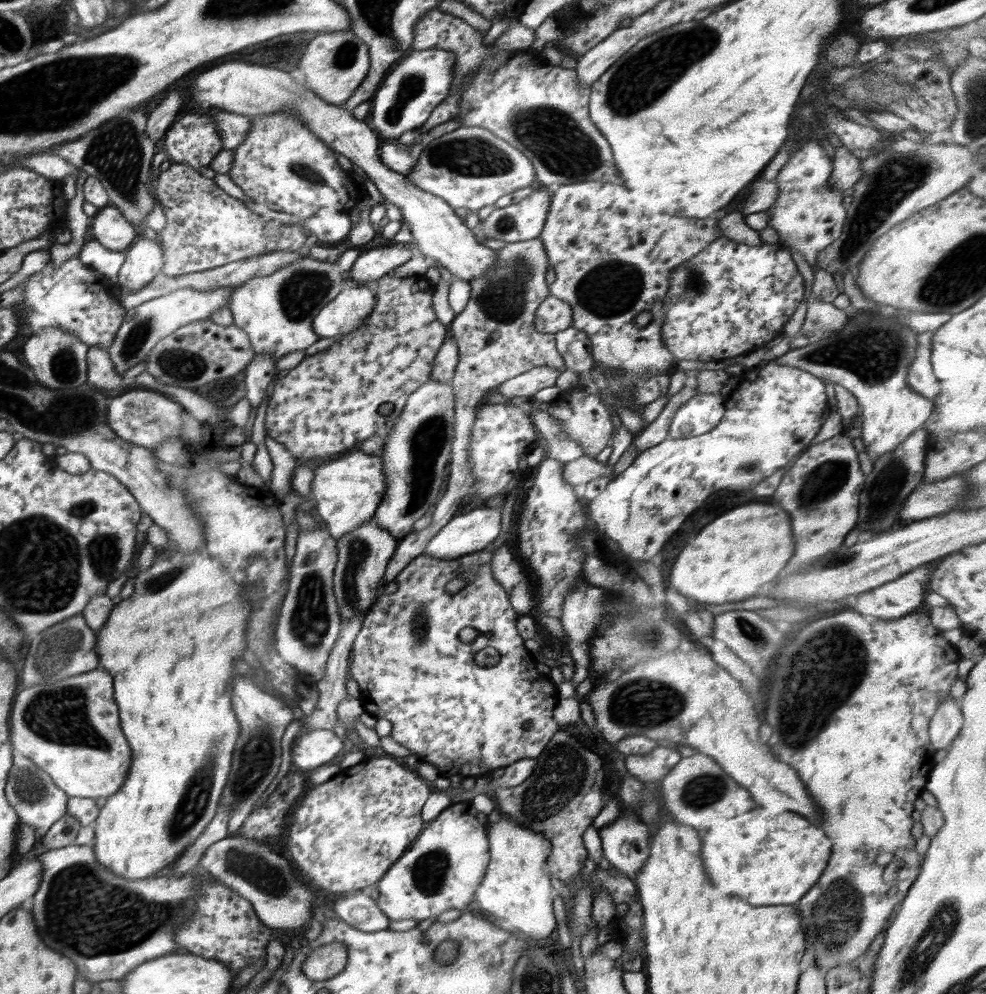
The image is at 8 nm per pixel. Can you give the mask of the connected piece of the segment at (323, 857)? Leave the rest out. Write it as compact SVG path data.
M370 756L370 758L365 758L365 760L355 766L339 770L338 774L331 777L326 783L312 786L312 790L304 792L302 800L294 805L294 812L291 812L287 824L288 840L286 840L287 852L290 852L290 856L292 856L293 865L297 871L308 876L314 886L320 886L326 892L340 892L342 894L342 892L359 891L366 888L366 886L370 886L370 884L374 884L374 882L378 882L386 874L386 871L408 850L409 846L425 827L426 824L422 821L420 812L422 812L424 802L426 802L431 792L432 785L430 781L419 775L417 770L408 768L398 758L388 758L388 756L375 758Z

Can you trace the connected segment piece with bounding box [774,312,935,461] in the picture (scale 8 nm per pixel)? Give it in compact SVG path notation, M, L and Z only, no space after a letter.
M860 312L860 314L854 314L854 316L856 316L856 324L852 324L852 320L848 319L838 333L834 333L825 339L814 340L807 346L794 350L790 349L784 355L776 358L774 362L779 365L800 368L824 382L842 385L846 390L852 392L863 412L861 439L867 447L865 452L875 461L880 455L885 455L886 452L891 452L894 448L897 448L900 443L906 440L906 437L928 423L935 404L914 391L906 383L910 364L916 358L916 346L918 346L916 338L918 338L918 334L912 332L906 324L898 324L898 320L888 320L888 314L884 314L884 312L878 312L878 314L876 312Z

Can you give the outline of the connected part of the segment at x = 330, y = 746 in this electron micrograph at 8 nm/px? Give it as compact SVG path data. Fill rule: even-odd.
M312 730L304 732L294 740L291 748L291 762L302 770L323 769L330 762L344 743L333 730Z

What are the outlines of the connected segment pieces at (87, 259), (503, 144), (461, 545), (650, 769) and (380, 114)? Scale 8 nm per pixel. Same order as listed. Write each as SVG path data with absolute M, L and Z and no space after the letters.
M92 237L83 241L78 257L85 265L105 274L111 280L116 280L125 260L125 253L108 250Z
M460 126L456 130L447 132L436 139L432 139L420 155L415 159L414 167L404 173L406 180L424 190L440 196L453 209L468 208L473 212L478 212L482 207L494 205L495 202L505 194L510 194L514 190L530 185L536 185L536 171L534 165L522 152L508 144L505 140L498 138L493 132L484 127Z
M490 503L483 507L476 508L472 512L466 514L454 515L435 535L432 537L424 554L438 559L454 560L468 553L490 549L491 544L500 532L500 524L502 518L502 507L494 508Z
M658 746L642 755L628 755L625 766L638 780L644 783L654 782L663 779L681 758L676 748Z
M439 48L410 51L390 67L370 102L370 124L378 136L397 140L408 130L418 130L430 113L450 95L456 72L456 55Z

